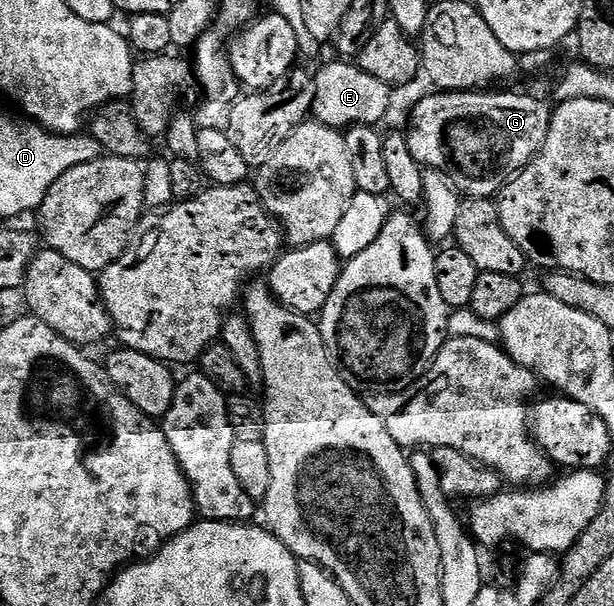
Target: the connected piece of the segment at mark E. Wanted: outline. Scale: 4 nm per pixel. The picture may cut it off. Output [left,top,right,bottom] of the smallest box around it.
[312,60,392,129]

